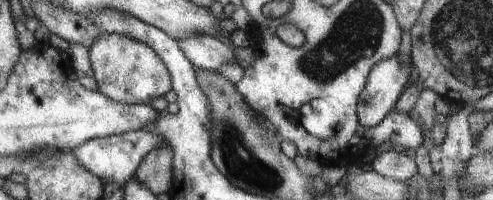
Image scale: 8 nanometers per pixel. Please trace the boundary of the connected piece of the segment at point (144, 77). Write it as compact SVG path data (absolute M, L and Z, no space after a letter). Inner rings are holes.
M102 32L89 48L89 61L94 78L98 82L99 89L97 91L112 100L116 100L116 102L148 105L152 100L160 98L160 96L170 90L171 72L168 70L166 63L155 50L152 50L152 47L146 46L144 42L140 42L136 38L130 38L130 36L122 34Z

